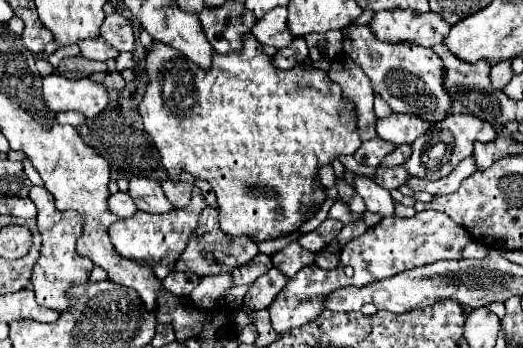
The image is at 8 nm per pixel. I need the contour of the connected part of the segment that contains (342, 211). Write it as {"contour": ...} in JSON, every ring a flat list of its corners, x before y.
{"contour":[[336,201,336,203,332,205,328,217,330,217,330,219,338,219,338,221,342,221,342,223,346,225,346,223,350,223,350,221,356,221,356,217,362,217,362,215,352,215,344,203]]}

